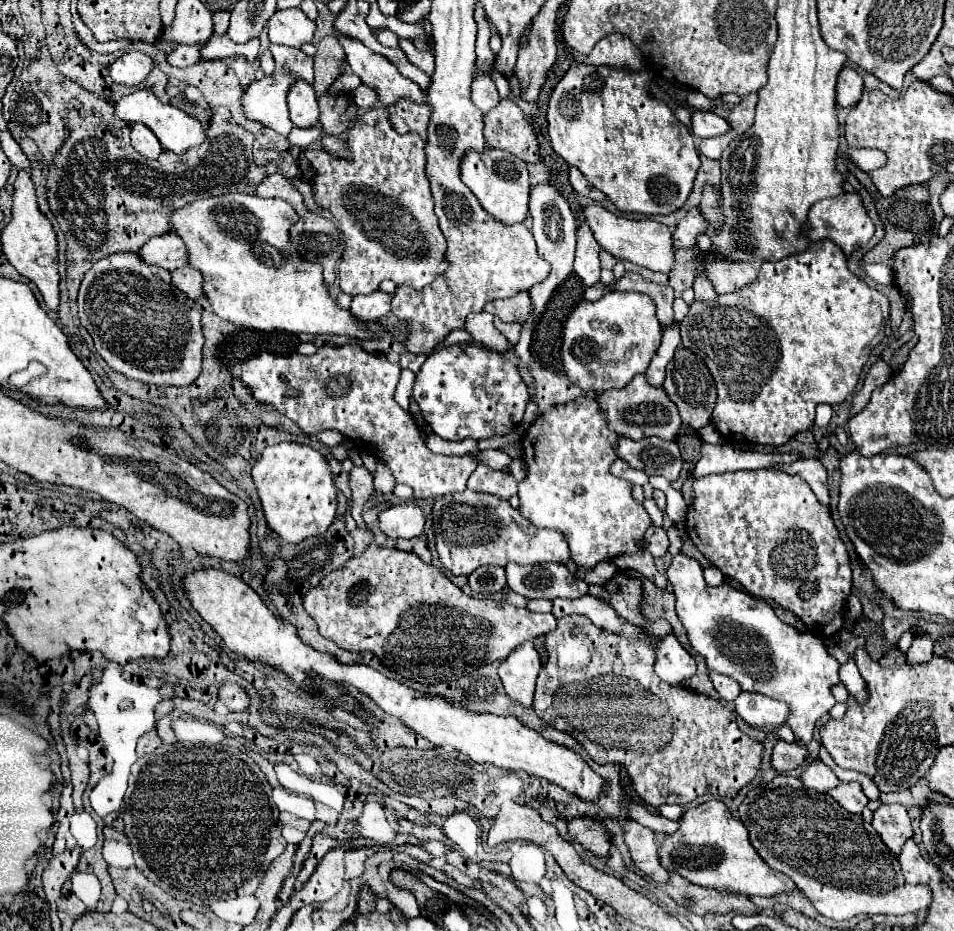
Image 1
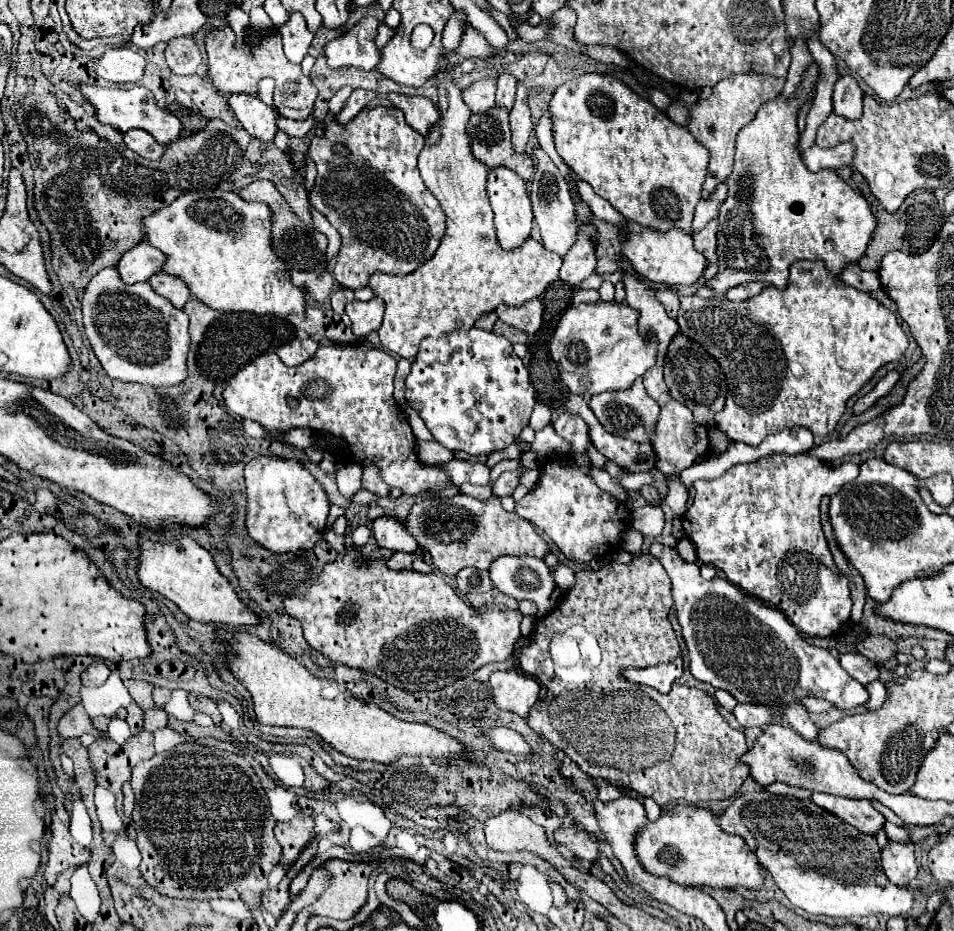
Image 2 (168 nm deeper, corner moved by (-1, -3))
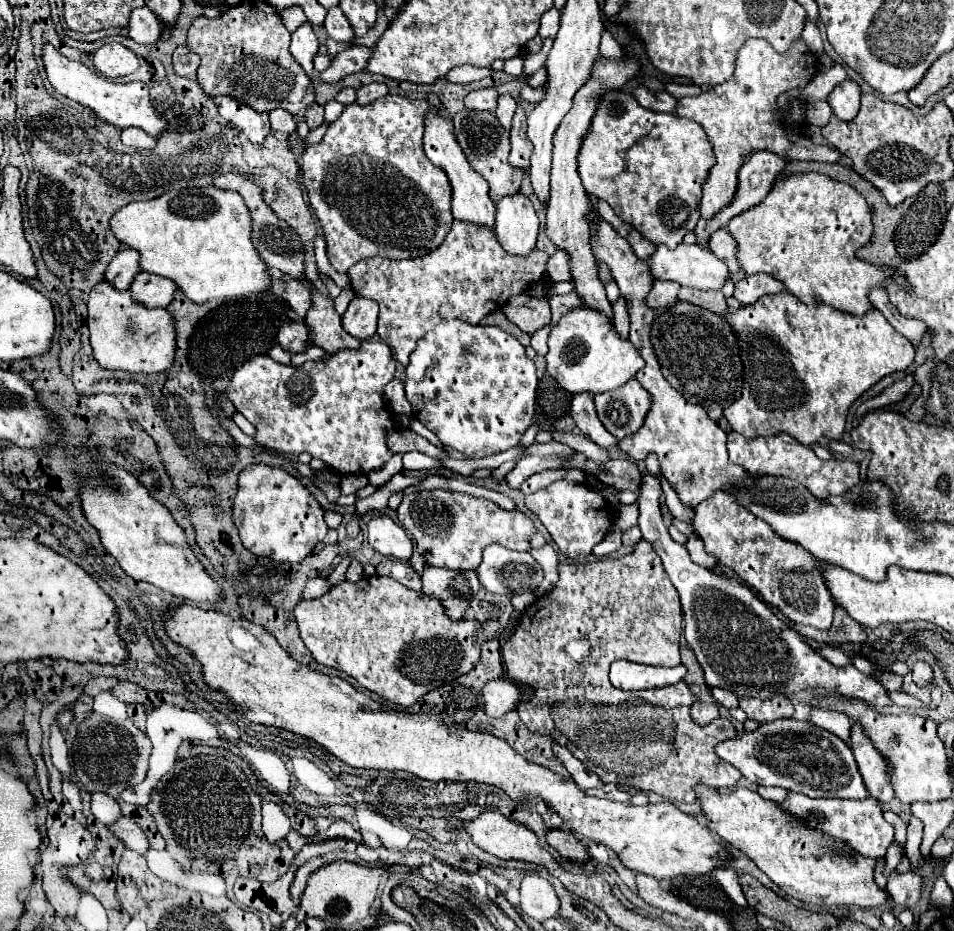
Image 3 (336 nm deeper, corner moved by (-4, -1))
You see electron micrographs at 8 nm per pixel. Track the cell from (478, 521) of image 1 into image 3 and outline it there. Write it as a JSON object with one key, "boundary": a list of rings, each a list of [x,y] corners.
{"boundary":[[[420,486],[404,496],[398,508],[398,520],[402,528],[414,538],[416,550],[428,566],[450,570],[476,570],[482,558],[482,550],[490,544],[526,552],[530,548],[528,536],[536,532],[532,520],[520,510],[506,512],[484,498],[442,488],[424,490]]]}

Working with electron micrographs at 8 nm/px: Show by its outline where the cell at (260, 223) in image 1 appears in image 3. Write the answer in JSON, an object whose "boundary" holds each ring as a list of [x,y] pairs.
{"boundary":[[[180,188],[168,190],[166,194],[144,200],[130,202],[110,218],[110,230],[126,248],[140,252],[140,270],[170,278],[188,300],[202,304],[210,298],[240,298],[248,294],[258,294],[270,290],[268,266],[258,256],[250,240],[250,216],[240,194],[232,190],[208,188]]]}

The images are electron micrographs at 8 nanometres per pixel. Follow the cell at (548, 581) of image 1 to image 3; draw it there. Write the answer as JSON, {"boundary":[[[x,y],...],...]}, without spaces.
{"boundary":[[[496,544],[484,548],[476,574],[488,592],[508,596],[534,592],[544,578],[540,564],[528,552],[514,552]]]}

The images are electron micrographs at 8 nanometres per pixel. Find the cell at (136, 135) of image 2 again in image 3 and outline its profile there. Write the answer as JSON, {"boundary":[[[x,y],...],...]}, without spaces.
{"boundary":[[[140,128],[122,130],[122,142],[132,148],[154,148],[156,146],[156,138],[152,138],[150,134],[146,134]]]}

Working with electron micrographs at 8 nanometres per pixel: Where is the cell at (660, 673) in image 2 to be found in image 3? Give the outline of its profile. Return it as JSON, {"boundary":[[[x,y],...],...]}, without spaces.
{"boundary":[[[614,660],[610,666],[610,682],[620,690],[646,690],[646,688],[664,688],[668,684],[676,684],[684,678],[686,668],[662,668],[662,666],[646,666],[634,664],[628,660]]]}

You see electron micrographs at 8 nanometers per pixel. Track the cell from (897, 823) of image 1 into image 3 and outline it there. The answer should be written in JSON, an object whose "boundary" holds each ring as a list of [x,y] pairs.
{"boundary":[[[908,872],[908,874],[902,874],[902,876],[892,874],[888,878],[890,896],[894,898],[894,902],[898,906],[904,906],[904,908],[914,908],[918,904],[920,888],[922,888],[922,880],[914,872]]]}

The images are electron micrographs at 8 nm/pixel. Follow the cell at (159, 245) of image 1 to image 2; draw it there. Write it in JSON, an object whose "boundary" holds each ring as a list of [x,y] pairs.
{"boundary":[[[143,240],[141,244],[137,244],[135,248],[123,254],[123,258],[117,264],[117,270],[123,282],[127,284],[147,282],[149,276],[155,276],[157,272],[161,272],[163,262],[165,262],[165,254],[153,248],[151,244],[145,244]]]}

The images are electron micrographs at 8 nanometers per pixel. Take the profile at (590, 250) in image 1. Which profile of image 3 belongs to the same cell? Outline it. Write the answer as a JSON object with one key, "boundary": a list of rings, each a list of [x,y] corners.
{"boundary":[[[556,250],[550,258],[548,258],[548,270],[546,276],[550,276],[552,282],[566,282],[570,278],[570,266],[568,266],[570,256],[564,254],[562,250]]]}

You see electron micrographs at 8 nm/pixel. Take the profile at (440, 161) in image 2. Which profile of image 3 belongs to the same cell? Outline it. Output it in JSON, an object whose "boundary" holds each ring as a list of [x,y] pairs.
{"boundary":[[[454,222],[450,234],[446,236],[444,244],[436,248],[432,254],[426,254],[422,258],[414,260],[390,260],[390,258],[364,258],[356,266],[348,268],[348,278],[352,284],[352,290],[358,296],[372,298],[380,306],[378,316],[378,336],[390,346],[394,352],[394,358],[406,366],[408,356],[414,352],[416,342],[424,338],[432,326],[436,326],[442,320],[460,318],[470,324],[478,324],[486,314],[502,308],[508,298],[522,294],[530,284],[538,282],[546,270],[548,254],[542,250],[534,250],[528,256],[514,256],[508,254],[496,240],[492,230],[472,226],[468,222]]]}

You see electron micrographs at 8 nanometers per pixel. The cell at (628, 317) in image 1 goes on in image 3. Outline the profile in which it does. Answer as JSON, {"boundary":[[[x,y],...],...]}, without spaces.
{"boundary":[[[574,308],[552,326],[548,336],[546,370],[566,392],[608,392],[626,384],[642,366],[644,360],[630,340],[622,340],[608,318],[590,308]]]}

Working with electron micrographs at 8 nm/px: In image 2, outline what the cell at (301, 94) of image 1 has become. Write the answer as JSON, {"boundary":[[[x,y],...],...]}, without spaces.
{"boundary":[[[229,26],[211,30],[211,34],[205,40],[205,44],[207,44],[207,78],[213,82],[213,86],[223,94],[233,94],[233,92],[257,94],[257,82],[265,76],[271,76],[275,80],[273,98],[275,98],[275,106],[277,106],[279,114],[285,118],[291,118],[291,120],[307,120],[313,112],[317,88],[313,86],[309,76],[305,76],[301,72],[301,66],[289,64],[289,60],[285,60],[285,54],[281,48],[281,36],[279,34],[263,36],[259,42],[259,48],[251,48],[253,58],[247,58],[243,52],[235,50],[233,42],[235,42],[235,32]]]}

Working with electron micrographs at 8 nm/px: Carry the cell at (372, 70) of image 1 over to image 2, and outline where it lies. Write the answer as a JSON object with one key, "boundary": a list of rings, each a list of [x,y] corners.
{"boundary":[[[389,94],[387,98],[395,108],[401,108],[409,126],[413,126],[423,136],[439,120],[439,112],[437,112],[435,104],[429,98],[405,96],[405,94]]]}

